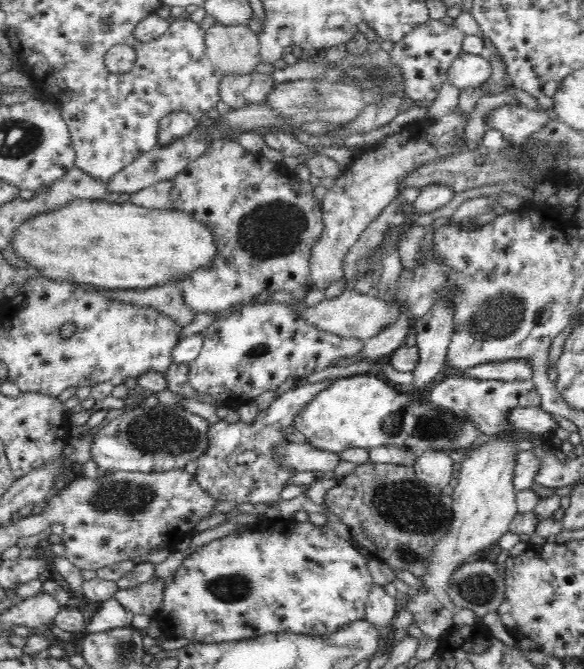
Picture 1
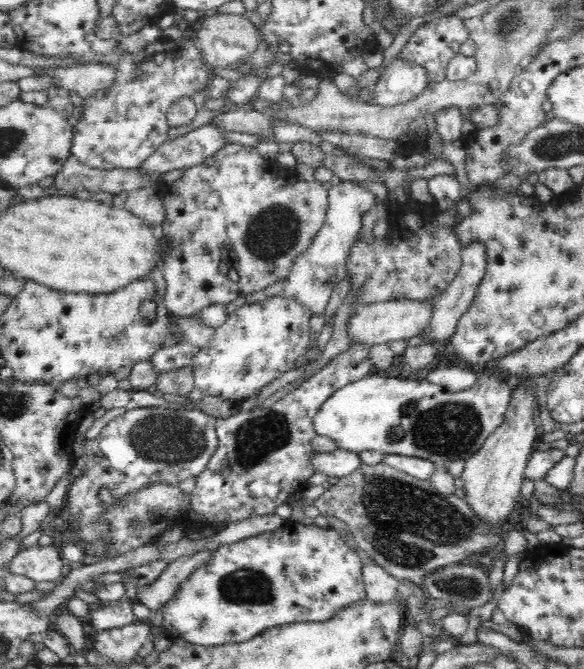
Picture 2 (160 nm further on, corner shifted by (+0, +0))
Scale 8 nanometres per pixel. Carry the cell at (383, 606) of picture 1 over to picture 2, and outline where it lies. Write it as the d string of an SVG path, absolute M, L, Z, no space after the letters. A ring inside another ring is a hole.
M369 562L363 564L363 583L367 597L374 604L390 604L392 600L399 598L397 586L400 583L384 567L377 563Z

